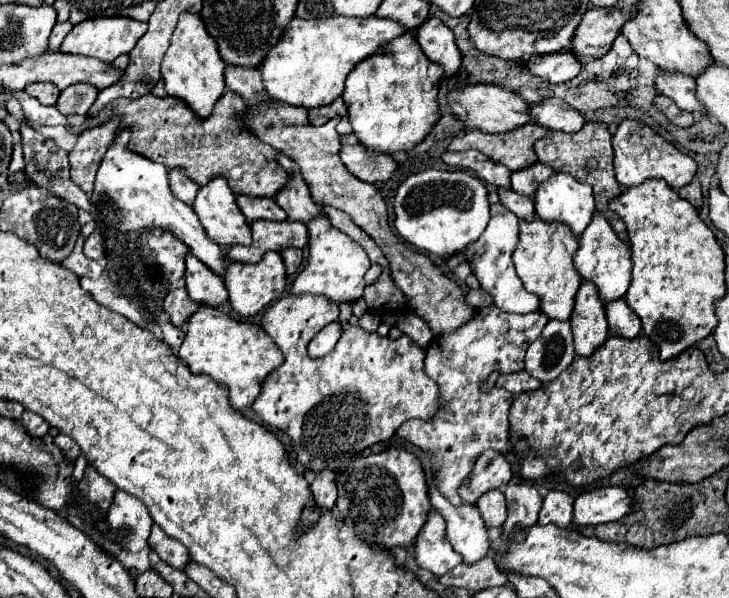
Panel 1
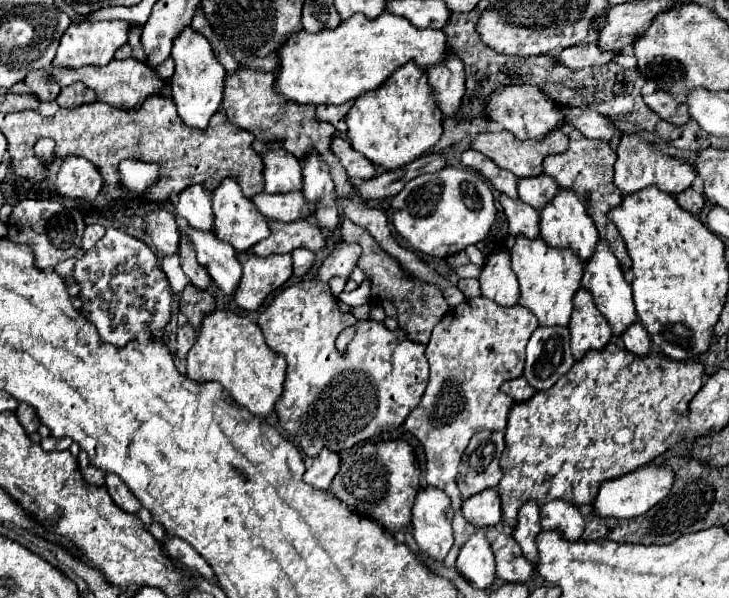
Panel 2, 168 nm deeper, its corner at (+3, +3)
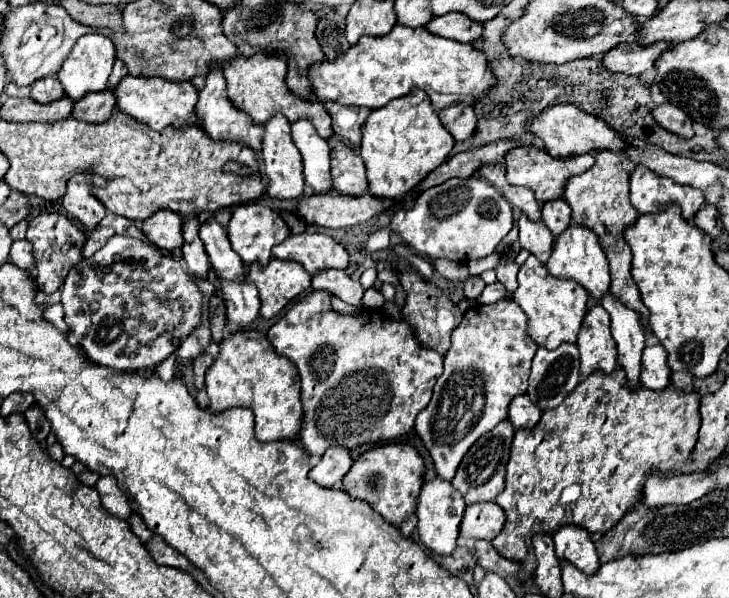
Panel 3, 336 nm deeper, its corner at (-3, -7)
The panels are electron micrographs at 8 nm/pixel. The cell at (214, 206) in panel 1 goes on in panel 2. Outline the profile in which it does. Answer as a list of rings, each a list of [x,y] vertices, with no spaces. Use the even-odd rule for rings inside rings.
[[[224,180],[212,194],[212,208],[214,208],[214,232],[216,238],[228,242],[236,248],[236,252],[248,252],[254,244],[270,236],[268,220],[258,212],[254,202],[242,194],[236,180]]]

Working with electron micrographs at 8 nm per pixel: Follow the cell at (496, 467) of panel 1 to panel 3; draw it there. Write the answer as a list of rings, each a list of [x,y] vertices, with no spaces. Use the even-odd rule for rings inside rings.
[[[508,420],[500,422],[492,432],[484,434],[480,440],[476,440],[474,446],[468,450],[468,454],[462,458],[458,472],[452,480],[452,486],[462,492],[466,504],[496,500],[496,496],[504,490],[506,464],[508,464],[508,454],[510,454],[510,446],[512,446],[512,436],[514,436],[514,426]]]

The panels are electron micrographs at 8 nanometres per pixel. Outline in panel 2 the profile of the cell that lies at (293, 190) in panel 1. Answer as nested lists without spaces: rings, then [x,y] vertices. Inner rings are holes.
[[[268,144],[268,150],[262,154],[264,160],[264,192],[278,194],[302,188],[302,166],[296,156],[286,152],[280,144]]]

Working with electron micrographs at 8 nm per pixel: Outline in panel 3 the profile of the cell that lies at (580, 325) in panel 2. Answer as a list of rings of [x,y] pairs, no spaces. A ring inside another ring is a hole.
[[[600,304],[592,306],[586,312],[576,346],[580,352],[582,378],[594,370],[610,374],[616,368],[616,342],[610,334],[610,316]]]

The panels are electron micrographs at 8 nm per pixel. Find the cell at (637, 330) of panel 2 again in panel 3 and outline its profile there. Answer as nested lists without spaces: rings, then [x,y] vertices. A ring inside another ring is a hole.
[[[660,344],[644,348],[640,382],[650,390],[662,390],[668,386],[670,370],[666,366],[666,350]]]

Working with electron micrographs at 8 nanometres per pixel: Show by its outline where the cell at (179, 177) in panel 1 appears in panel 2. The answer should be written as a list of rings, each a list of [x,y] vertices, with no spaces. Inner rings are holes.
[[[202,186],[186,188],[186,192],[180,194],[176,214],[182,216],[196,230],[214,232],[214,214],[212,214],[212,204],[210,204],[210,192],[206,192]]]

